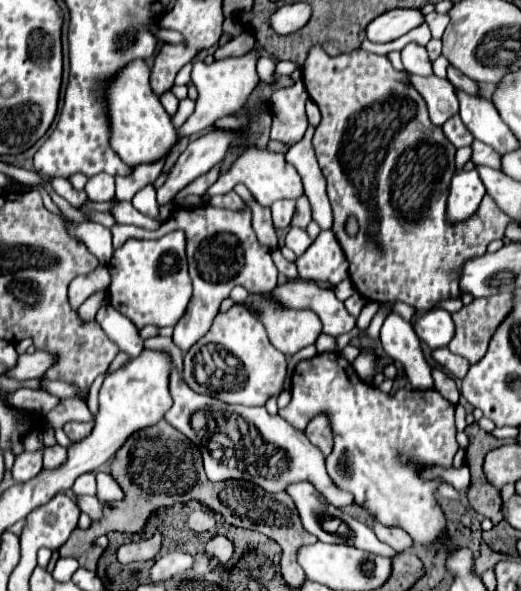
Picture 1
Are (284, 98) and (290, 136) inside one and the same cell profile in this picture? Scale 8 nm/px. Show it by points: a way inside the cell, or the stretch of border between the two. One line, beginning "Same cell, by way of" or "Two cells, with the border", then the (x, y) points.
Same cell, by way of (289, 117)

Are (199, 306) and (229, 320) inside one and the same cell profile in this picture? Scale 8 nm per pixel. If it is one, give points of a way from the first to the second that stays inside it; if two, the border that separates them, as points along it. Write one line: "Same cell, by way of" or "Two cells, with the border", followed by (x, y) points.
Two cells, with the border (185, 354), (192, 345), (195, 345), (206, 335), (219, 312)

